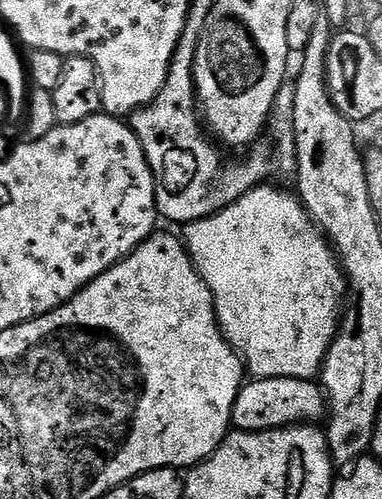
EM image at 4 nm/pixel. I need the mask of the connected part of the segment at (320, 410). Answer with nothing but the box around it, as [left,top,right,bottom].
[231,378,327,432]

